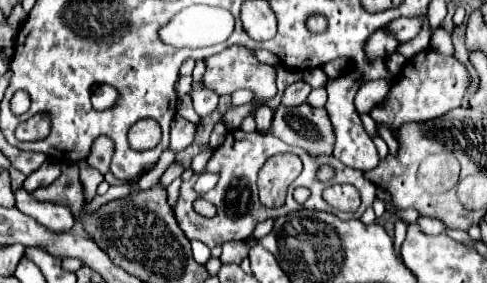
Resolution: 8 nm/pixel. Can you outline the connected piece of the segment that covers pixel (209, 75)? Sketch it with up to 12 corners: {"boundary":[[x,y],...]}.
{"boundary":[[233,45],[207,57],[203,81],[217,95],[277,93],[277,65]]}

